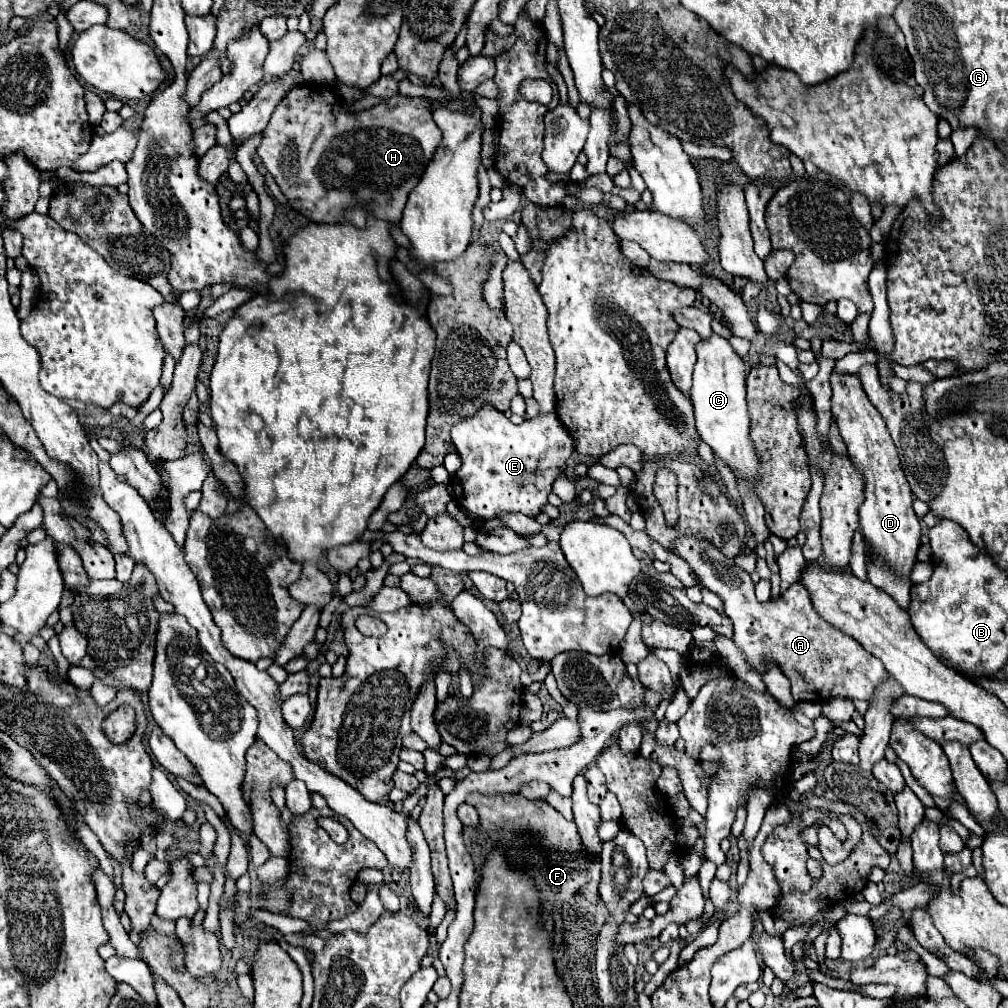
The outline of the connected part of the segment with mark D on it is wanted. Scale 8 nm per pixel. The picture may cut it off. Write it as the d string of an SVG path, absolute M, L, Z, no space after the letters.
M832 371L830 385L832 385L832 415L840 427L840 435L848 447L848 455L850 455L852 463L864 475L864 497L866 499L860 507L860 527L862 527L862 533L864 533L868 545L872 547L872 557L868 559L868 579L874 587L886 591L902 609L908 609L910 587L912 587L910 571L916 563L916 551L920 547L920 523L918 523L918 517L912 509L914 495L912 495L910 485L904 477L900 457L896 453L896 447L892 443L890 433L886 429L886 423L884 423L882 415L874 409L870 399L866 397L858 375L840 375L840 373Z

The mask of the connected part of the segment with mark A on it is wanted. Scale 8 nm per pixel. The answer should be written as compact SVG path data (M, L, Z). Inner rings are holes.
M684 537L674 541L672 551L694 569L702 587L714 591L724 601L726 613L734 623L734 645L746 653L748 663L758 673L764 673L766 659L776 661L790 679L796 701L830 701L834 697L872 699L876 685L886 677L884 665L850 635L820 619L814 613L808 591L800 583L794 583L776 601L760 603L754 595L750 575L738 569L712 543L698 537Z

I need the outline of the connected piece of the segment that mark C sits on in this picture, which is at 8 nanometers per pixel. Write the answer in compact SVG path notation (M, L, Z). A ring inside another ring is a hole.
M712 333L708 339L700 339L696 345L698 361L692 377L692 405L696 415L696 429L700 437L712 447L712 451L728 463L732 471L746 479L754 491L754 479L758 479L760 459L750 441L750 417L746 409L746 367L734 353L728 339Z

